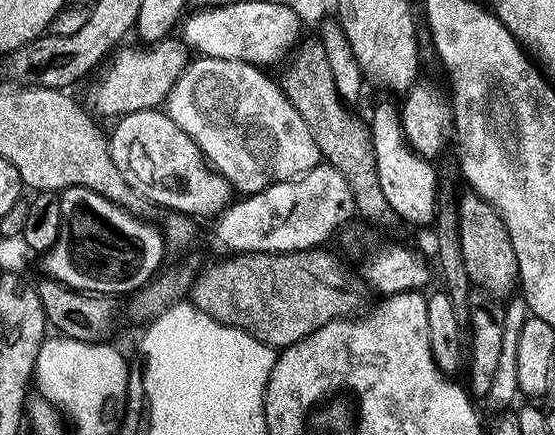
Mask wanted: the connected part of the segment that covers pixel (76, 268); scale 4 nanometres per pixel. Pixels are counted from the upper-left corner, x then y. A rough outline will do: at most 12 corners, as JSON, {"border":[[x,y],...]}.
{"border":[[88,188],[62,193],[50,279],[92,294],[152,283],[165,237]]}

